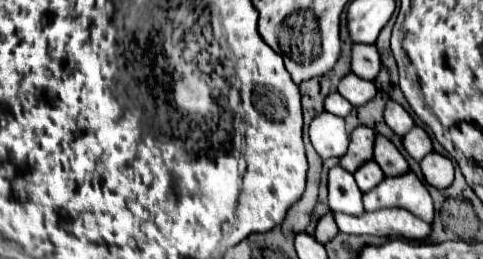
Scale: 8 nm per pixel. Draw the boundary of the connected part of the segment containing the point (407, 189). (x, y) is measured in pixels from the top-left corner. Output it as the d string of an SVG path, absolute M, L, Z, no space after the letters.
M406 172L396 178L384 178L380 186L364 194L364 210L380 210L380 208L392 208L400 206L416 214L418 218L424 218L424 222L432 222L434 218L434 206L432 198L426 190L426 186L418 180L414 172Z

